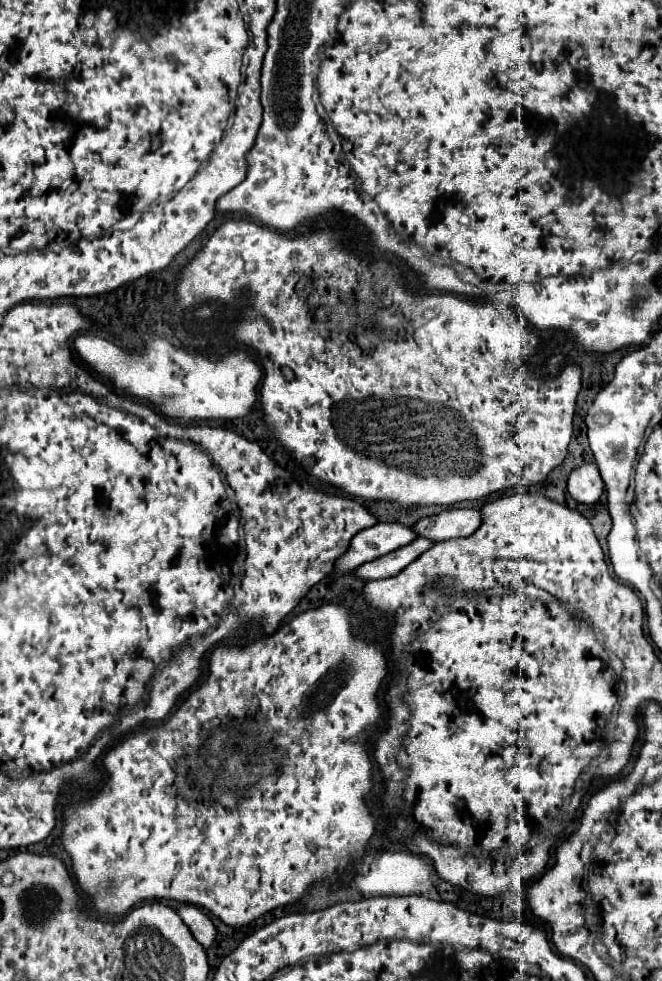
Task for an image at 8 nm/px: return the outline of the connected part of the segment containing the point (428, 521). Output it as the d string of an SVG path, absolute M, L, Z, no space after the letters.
M463 508L463 510L445 510L435 516L421 518L413 528L419 536L429 538L433 542L471 536L483 522L479 508Z

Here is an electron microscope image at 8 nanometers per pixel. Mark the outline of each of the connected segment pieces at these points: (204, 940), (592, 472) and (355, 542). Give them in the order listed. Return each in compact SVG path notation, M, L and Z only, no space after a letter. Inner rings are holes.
M179 906L177 914L183 918L183 922L189 926L193 938L207 950L213 942L215 942L215 926L211 922L211 918L197 906Z
M583 464L583 466L575 468L569 474L567 490L577 502L583 502L583 504L597 502L599 496L603 494L603 480L599 476L597 466L595 464Z
M399 522L375 524L367 530L361 530L353 536L349 550L335 564L335 574L351 572L365 562L371 562L383 554L389 554L401 546L407 546L415 538L417 538L415 530Z

